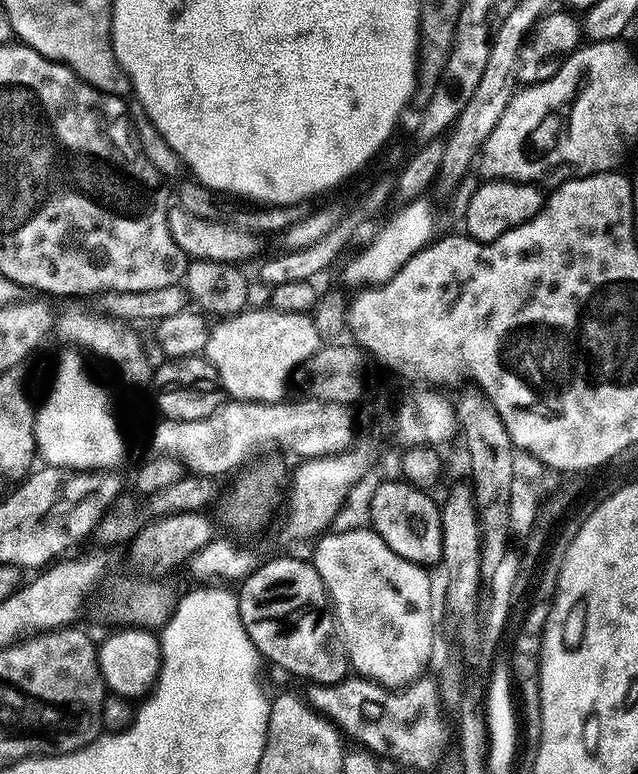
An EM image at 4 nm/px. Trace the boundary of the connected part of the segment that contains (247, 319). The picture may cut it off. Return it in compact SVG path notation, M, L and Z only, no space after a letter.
M252 306L213 323L203 355L216 367L220 387L231 399L275 404L285 399L288 379L320 349L322 337L309 313L282 314L263 307Z

